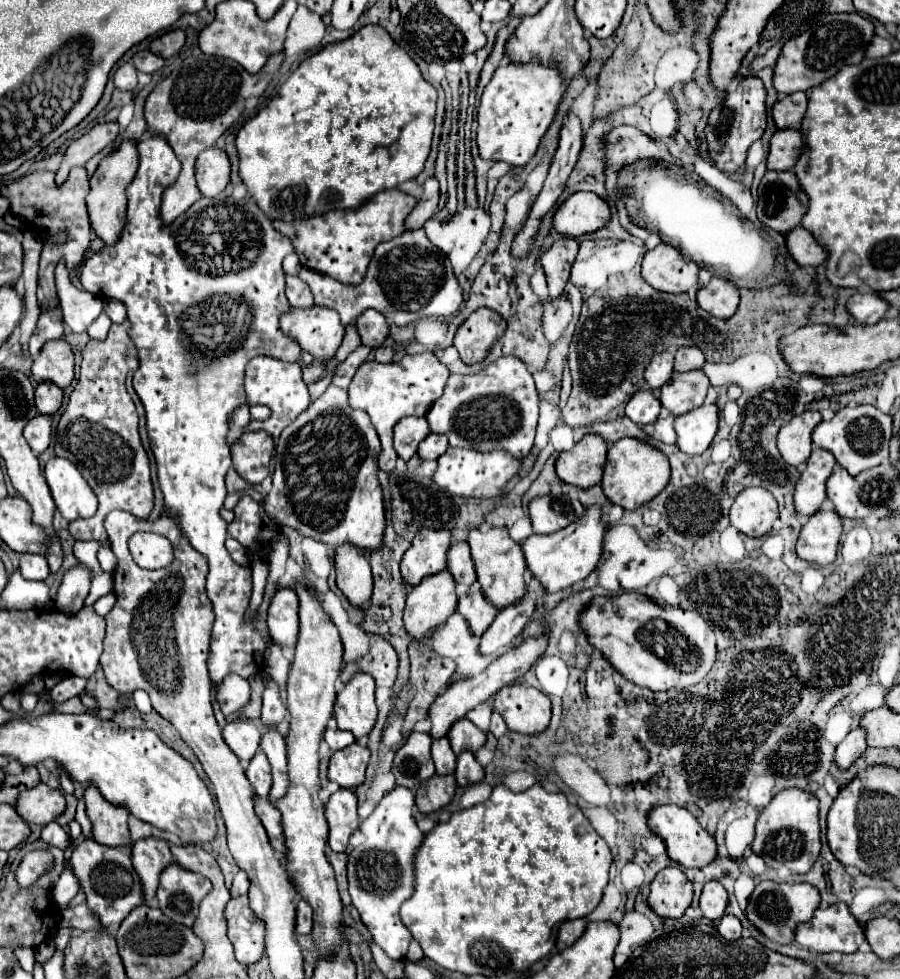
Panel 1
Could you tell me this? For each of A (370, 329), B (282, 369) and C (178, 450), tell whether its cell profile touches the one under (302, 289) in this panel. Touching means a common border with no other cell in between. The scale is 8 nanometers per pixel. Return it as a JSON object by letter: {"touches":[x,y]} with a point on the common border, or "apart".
{"A":"apart","B":"apart","C":{"touches":[284,292]}}

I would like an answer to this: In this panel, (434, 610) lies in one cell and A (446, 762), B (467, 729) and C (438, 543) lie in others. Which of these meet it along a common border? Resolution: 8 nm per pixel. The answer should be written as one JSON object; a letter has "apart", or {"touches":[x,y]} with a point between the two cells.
{"A":"apart","B":"apart","C":{"touches":[429,576]}}

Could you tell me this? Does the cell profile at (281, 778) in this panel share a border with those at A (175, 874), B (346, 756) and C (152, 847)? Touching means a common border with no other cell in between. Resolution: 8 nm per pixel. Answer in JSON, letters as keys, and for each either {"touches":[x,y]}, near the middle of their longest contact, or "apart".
{"A":"apart","B":"apart","C":"apart"}

